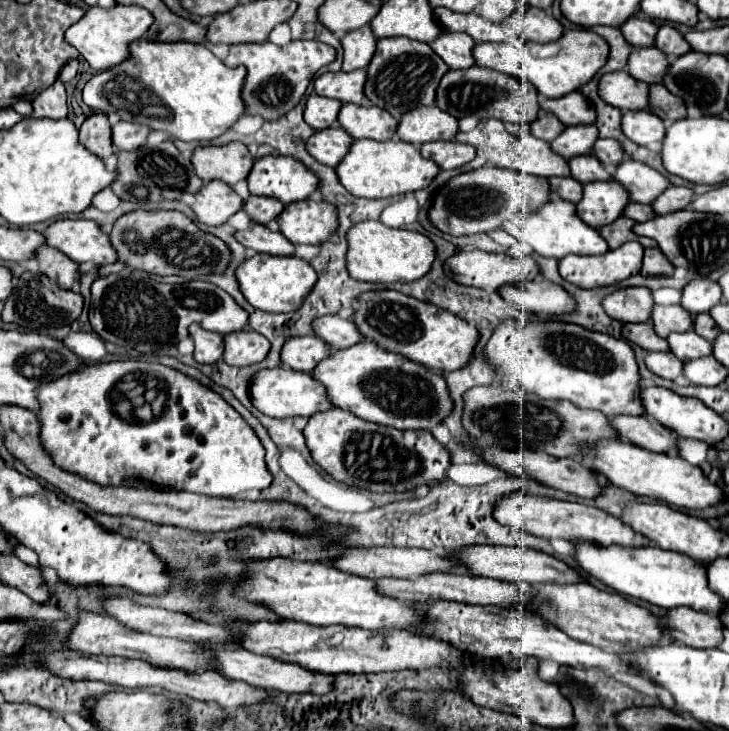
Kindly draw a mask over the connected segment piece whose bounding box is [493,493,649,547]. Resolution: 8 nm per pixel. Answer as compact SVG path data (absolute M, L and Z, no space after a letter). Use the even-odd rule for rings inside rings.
M509 493L509 497L505 497L505 501L497 501L497 509L493 509L493 517L497 517L497 521L501 521L501 525L517 525L527 529L533 535L545 537L545 539L565 539L565 541L573 541L573 539L585 539L597 545L627 545L627 547L637 547L637 545L649 545L649 539L645 539L643 535L635 533L629 525L623 525L617 517L595 509L595 507L587 507L581 503L569 503L569 501L559 501L553 497L545 497L545 495L531 495L531 493Z

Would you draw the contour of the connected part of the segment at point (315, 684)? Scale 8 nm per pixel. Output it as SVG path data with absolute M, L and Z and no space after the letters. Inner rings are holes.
M221 647L221 649L217 649L217 653L221 653L221 675L223 677L235 679L235 681L245 681L245 683L257 685L261 689L277 689L277 691L285 691L285 693L301 693L301 691L327 693L327 691L331 691L333 675L313 673L295 663L283 663L283 661L271 659L271 657L259 657L245 649Z

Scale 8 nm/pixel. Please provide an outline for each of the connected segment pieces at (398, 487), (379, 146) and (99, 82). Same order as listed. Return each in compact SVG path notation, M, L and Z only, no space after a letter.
M327 409L309 417L303 429L313 461L335 481L367 491L411 491L417 485L435 485L445 477L449 451L429 431L399 431L355 417L343 409Z
M357 139L349 147L349 155L341 159L341 165L335 167L335 173L341 181L341 185L355 197L367 197L367 199L379 199L379 197L391 197L391 195L403 195L413 193L417 189L423 189L431 183L431 179L439 173L439 167L421 157L419 149L415 149L411 143L401 139L389 139L389 141L373 141L373 139Z
M141 39L129 45L129 57L121 65L105 69L85 83L83 103L97 111L117 113L123 121L167 131L181 141L209 141L245 113L241 101L245 75L245 67L223 65L205 45Z

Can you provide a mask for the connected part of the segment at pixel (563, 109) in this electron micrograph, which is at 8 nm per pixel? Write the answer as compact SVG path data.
M579 91L563 95L561 99L541 99L539 105L557 115L563 125L589 125L595 121L593 105Z

